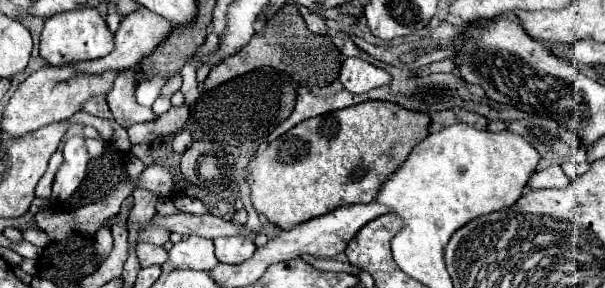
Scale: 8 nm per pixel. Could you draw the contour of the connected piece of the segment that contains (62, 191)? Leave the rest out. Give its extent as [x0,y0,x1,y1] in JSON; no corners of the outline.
[52,136,90,200]

